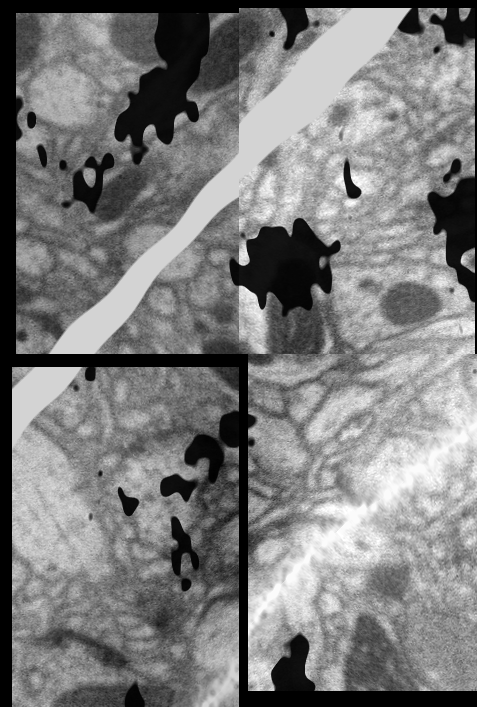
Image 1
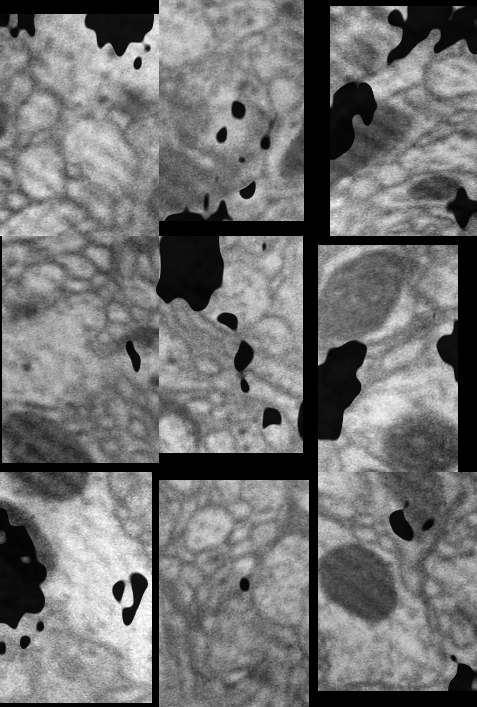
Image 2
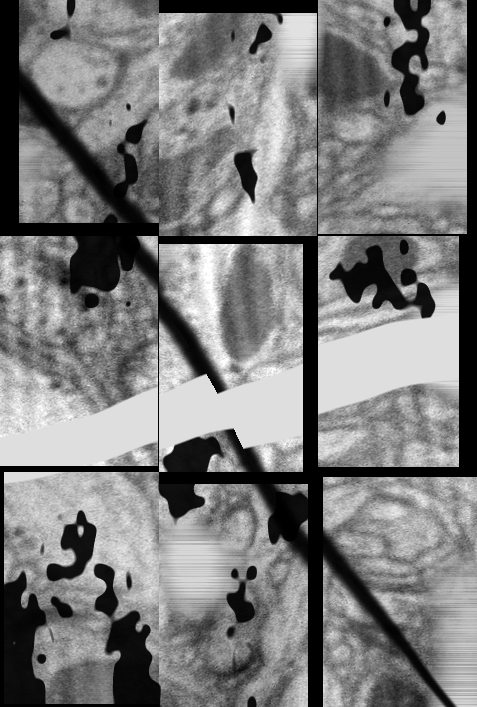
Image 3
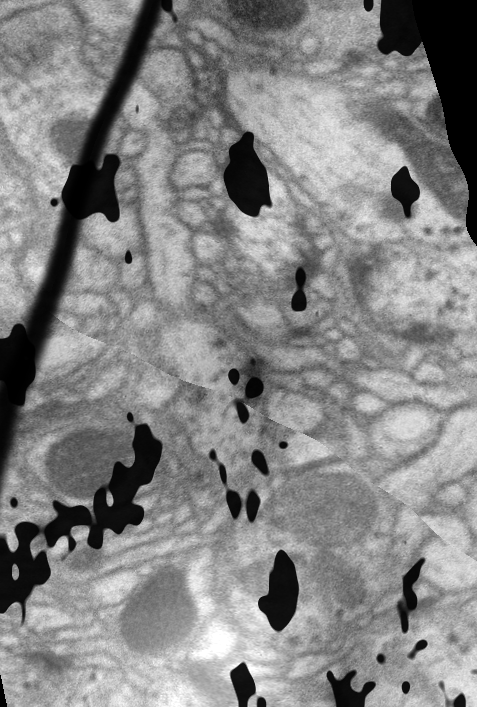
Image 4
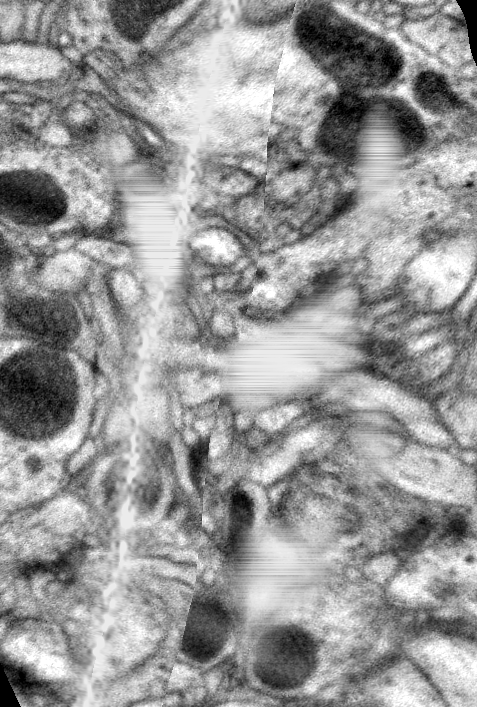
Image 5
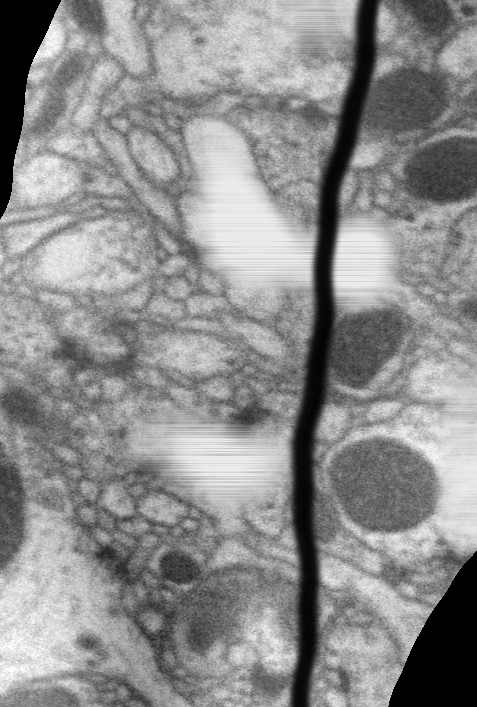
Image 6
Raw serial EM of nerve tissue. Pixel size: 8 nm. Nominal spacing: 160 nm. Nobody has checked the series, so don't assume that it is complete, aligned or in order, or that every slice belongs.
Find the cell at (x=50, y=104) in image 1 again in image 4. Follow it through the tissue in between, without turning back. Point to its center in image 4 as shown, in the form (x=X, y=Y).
(x=459, y=560)

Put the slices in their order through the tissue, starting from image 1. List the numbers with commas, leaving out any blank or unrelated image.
1, 3, 4, 2, 5, 6

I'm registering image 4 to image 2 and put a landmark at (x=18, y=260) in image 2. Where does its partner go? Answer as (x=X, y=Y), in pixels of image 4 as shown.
(x=457, y=378)

